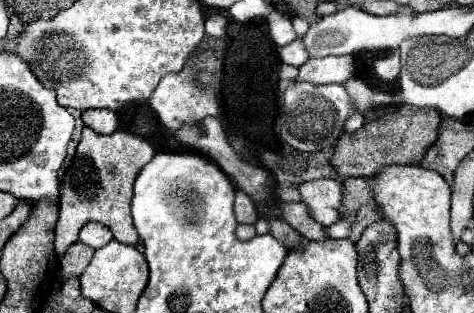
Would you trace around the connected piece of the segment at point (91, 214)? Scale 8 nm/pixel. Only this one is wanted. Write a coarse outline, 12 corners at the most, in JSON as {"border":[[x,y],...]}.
{"border":[[82,130],[60,186],[56,254],[86,222],[136,244],[130,202],[156,150]]}

